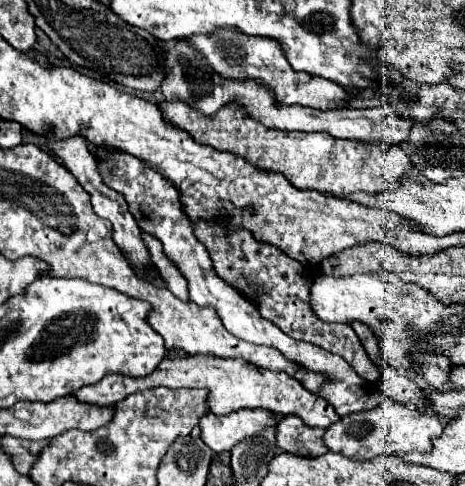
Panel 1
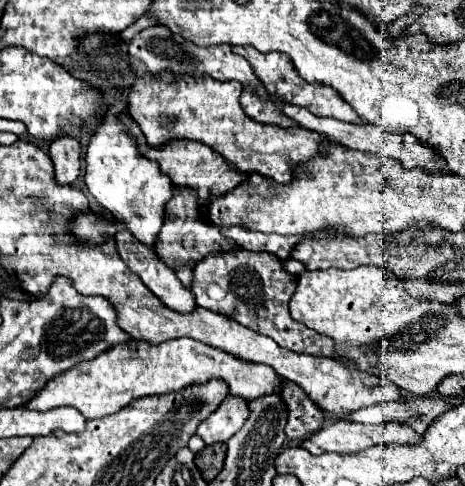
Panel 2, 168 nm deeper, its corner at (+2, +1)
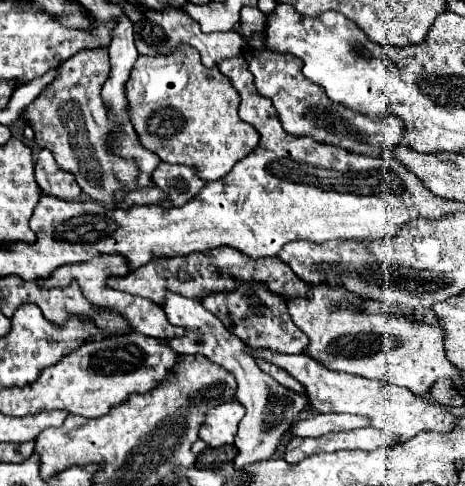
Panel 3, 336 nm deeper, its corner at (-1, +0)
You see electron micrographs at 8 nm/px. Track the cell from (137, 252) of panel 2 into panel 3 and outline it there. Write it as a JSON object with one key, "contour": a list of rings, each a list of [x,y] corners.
{"contour":[[[169,293],[165,299],[163,311],[171,325],[185,329],[183,337],[165,339],[167,343],[171,343],[173,351],[179,351],[179,355],[201,353],[209,361],[225,367],[237,379],[239,387],[237,387],[235,397],[247,409],[247,413],[243,417],[243,421],[239,423],[239,433],[235,437],[235,447],[239,449],[239,455],[235,457],[235,467],[241,469],[249,463],[271,459],[279,445],[279,439],[285,435],[285,431],[289,431],[289,427],[299,419],[301,411],[309,403],[307,397],[303,393],[295,393],[295,391],[279,385],[273,377],[263,373],[257,367],[255,359],[245,351],[245,343],[241,339],[237,339],[231,331],[227,331],[223,327],[223,323],[213,313],[209,313],[205,307],[201,307],[201,303],[197,299],[187,299],[183,295]]]}

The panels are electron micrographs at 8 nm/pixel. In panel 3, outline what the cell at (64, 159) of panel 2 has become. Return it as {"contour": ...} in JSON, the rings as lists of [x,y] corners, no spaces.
{"contour":[[[41,149],[37,155],[35,179],[45,195],[59,197],[65,201],[73,201],[81,195],[81,189],[75,183],[75,179],[57,167],[51,151],[47,151],[47,149]]]}

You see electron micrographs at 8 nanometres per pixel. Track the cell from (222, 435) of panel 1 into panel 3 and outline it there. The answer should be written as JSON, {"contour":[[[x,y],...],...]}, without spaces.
{"contour":[[[229,401],[213,407],[199,429],[199,437],[209,447],[221,447],[233,443],[237,435],[237,425],[243,419],[243,405],[239,401]]]}

